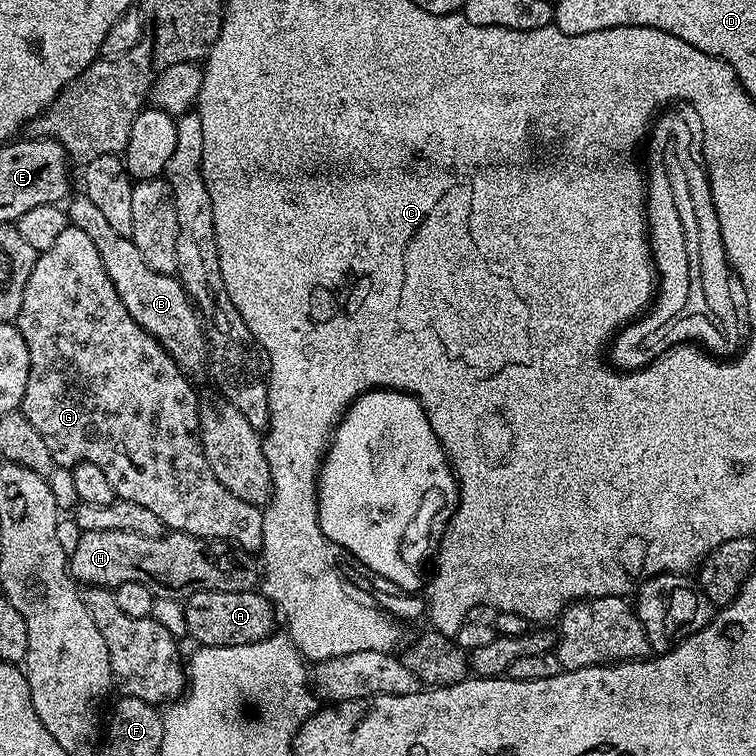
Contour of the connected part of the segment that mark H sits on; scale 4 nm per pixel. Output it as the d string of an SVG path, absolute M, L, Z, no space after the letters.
M90 530L82 532L78 546L68 556L68 571L73 580L94 588L117 588L122 582L142 582L155 597L175 600L183 594L226 590L227 592L250 592L259 585L262 575L255 555L237 550L222 540L203 540L185 532L169 531L158 538L146 538L142 534L118 530Z

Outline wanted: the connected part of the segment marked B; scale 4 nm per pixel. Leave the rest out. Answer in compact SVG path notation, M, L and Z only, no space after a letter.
M83 194L73 195L67 201L66 211L71 227L86 230L90 234L90 242L98 246L98 258L102 258L102 266L106 266L106 274L110 282L114 282L114 290L126 306L130 318L142 326L151 336L163 346L174 358L174 362L186 374L200 372L209 367L208 342L202 317L196 310L196 305L186 294L186 290L175 276L159 276L146 262L142 262L142 254L138 254L138 246L134 246L131 236L118 234L110 221L98 211L98 206L90 202Z

